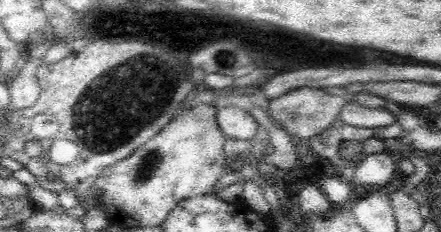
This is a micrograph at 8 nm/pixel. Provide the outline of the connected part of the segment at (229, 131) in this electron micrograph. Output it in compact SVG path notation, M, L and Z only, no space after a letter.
M226 106L218 109L216 121L226 138L236 139L243 144L257 140L259 124L246 110L240 106Z

